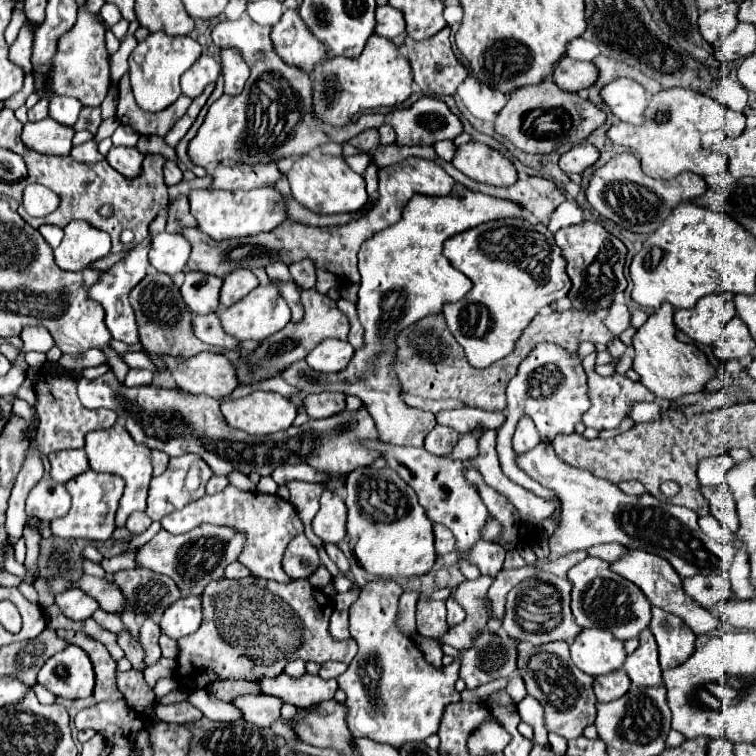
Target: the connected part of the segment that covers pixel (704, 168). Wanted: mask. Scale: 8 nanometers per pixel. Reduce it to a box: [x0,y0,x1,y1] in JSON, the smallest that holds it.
[609,89,745,179]

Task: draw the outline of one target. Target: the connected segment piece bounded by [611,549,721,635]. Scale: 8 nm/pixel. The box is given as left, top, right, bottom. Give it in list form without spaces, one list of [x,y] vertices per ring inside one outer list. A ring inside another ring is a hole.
[[[627,549],[621,559],[617,559],[617,561],[611,563],[611,571],[619,573],[621,577],[625,577],[629,581],[633,581],[645,593],[645,597],[651,601],[651,605],[661,607],[663,611],[673,613],[679,619],[683,619],[687,623],[687,627],[695,635],[711,633],[721,623],[715,615],[711,615],[699,603],[695,603],[693,599],[689,599],[689,595],[685,595],[685,591],[681,587],[681,577],[677,575],[677,571],[673,571],[673,567],[669,565],[669,561],[661,559],[659,555],[653,555],[653,553],[647,553],[647,551],[639,551],[639,549]]]

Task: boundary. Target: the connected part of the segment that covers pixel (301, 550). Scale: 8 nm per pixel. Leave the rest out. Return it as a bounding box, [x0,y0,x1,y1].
[283,535,319,579]

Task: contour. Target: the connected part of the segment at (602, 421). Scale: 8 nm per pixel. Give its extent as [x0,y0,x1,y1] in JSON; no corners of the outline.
[583,359,654,431]

